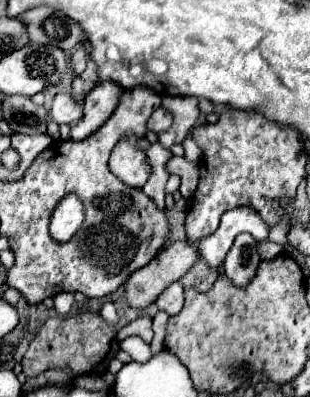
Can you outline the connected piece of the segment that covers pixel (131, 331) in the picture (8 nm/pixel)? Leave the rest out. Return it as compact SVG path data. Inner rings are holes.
M136 318L134 322L130 322L130 324L126 324L124 328L120 328L118 330L118 334L116 334L116 338L118 338L118 342L120 340L124 340L124 338L128 338L128 336L140 336L142 340L146 340L148 344L153 339L153 331L150 328L150 318Z

